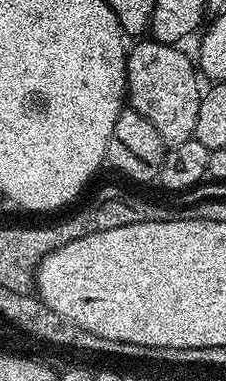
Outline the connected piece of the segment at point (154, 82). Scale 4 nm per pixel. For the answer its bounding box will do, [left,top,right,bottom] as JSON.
[126,39,200,147]

